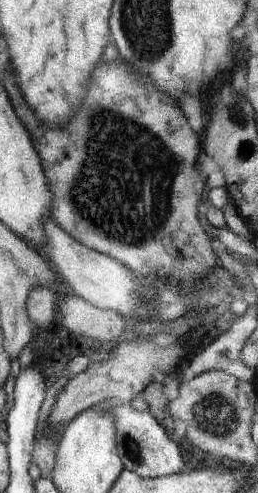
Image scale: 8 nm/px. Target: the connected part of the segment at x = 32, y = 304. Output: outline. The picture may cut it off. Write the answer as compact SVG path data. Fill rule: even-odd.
M34 287L26 299L26 313L35 329L51 327L57 321L56 300L58 294L48 287Z

